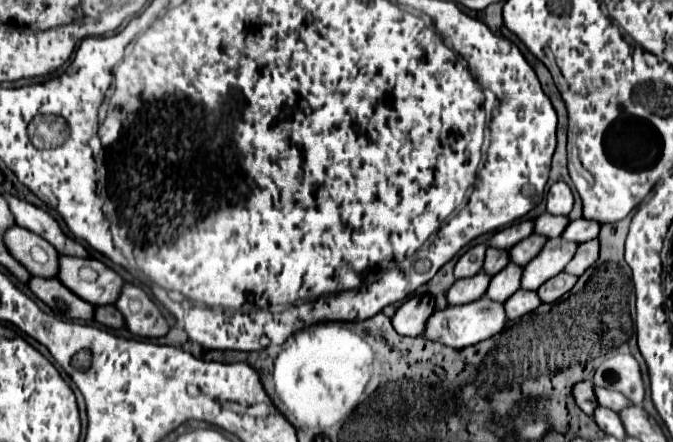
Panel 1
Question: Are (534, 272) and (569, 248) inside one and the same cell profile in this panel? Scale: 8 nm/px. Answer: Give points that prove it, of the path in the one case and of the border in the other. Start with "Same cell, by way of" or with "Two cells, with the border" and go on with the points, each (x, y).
Same cell, by way of (554, 265)

